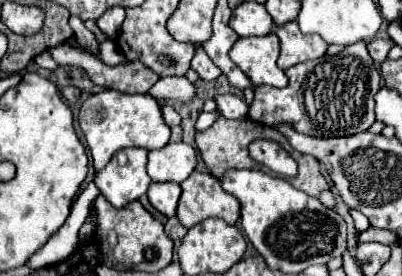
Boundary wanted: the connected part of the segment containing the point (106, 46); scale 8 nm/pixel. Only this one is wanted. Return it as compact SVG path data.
M106 40L100 43L100 59L109 66L117 66L128 62L126 56L119 48L113 49L114 41Z

